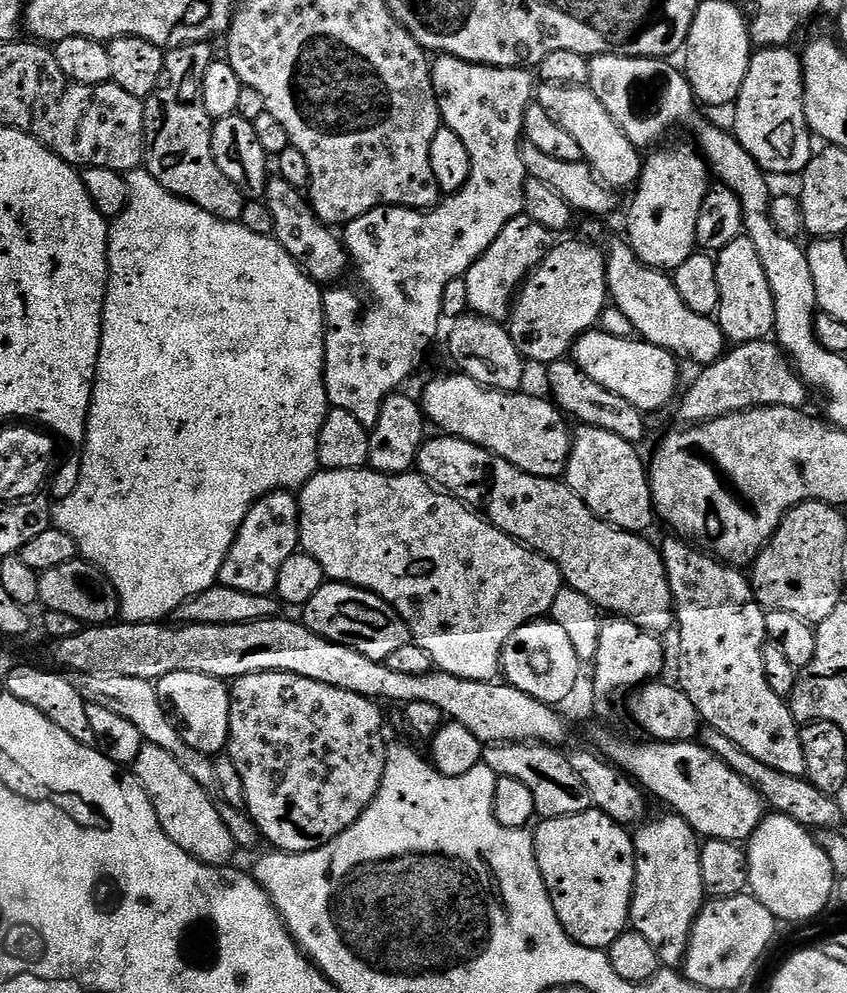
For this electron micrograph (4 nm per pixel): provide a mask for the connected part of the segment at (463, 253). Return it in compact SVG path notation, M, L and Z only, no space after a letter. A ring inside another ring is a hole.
M437 55L431 66L443 127L454 130L454 134L462 138L466 150L470 150L470 178L462 190L451 193L434 208L375 208L362 214L362 218L354 218L343 225L343 246L372 305L364 312L359 298L350 289L340 288L342 286L332 286L324 292L324 385L328 402L331 407L346 410L346 414L354 414L354 418L369 430L378 422L382 402L404 386L400 384L407 382L420 355L442 325L442 293L446 290L446 282L463 278L494 238L498 238L506 225L524 210L524 182L528 179L528 171L520 157L520 145L524 115L534 100L533 73L527 68L495 68L442 55Z

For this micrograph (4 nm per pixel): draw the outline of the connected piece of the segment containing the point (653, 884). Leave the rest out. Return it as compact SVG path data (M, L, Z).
M675 814L641 823L634 832L636 877L632 887L631 927L658 954L661 965L676 970L683 965L694 922L706 903L700 865L701 837Z

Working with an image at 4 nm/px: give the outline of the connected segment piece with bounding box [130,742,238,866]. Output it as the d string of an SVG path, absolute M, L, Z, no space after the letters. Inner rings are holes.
M145 743L136 761L130 766L137 782L146 790L154 810L158 814L160 831L168 835L182 850L186 850L194 859L204 864L224 866L229 863L232 851L237 851L237 844L232 840L230 830L222 822L216 809L217 801L166 750Z

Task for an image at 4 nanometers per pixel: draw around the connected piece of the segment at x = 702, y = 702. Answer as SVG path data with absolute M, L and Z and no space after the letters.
M675 534L669 535L669 537L665 544L661 543L659 545L659 550L666 566L666 578L670 582L670 594L672 595L672 603L674 605L674 620L678 625L678 632L680 628L680 680L678 679L678 687L684 691L686 698L690 698L690 702L694 702L701 721L707 727L718 730L718 734L726 734L726 738L730 738L730 742L734 742L746 754L751 754L752 757L758 758L758 762L766 762L766 766L770 766L774 770L782 770L782 774L804 776L806 754L802 754L802 742L800 741L801 725L792 716L789 701L785 697L774 694L774 690L770 690L770 682L766 682L766 670L762 670L762 650L768 640L766 618L764 617L765 609L761 608L760 603L756 600L756 594L752 590L751 579L745 573L743 576L740 573L743 571L739 567L716 559L715 556L705 552L703 548L698 548L695 544Z

